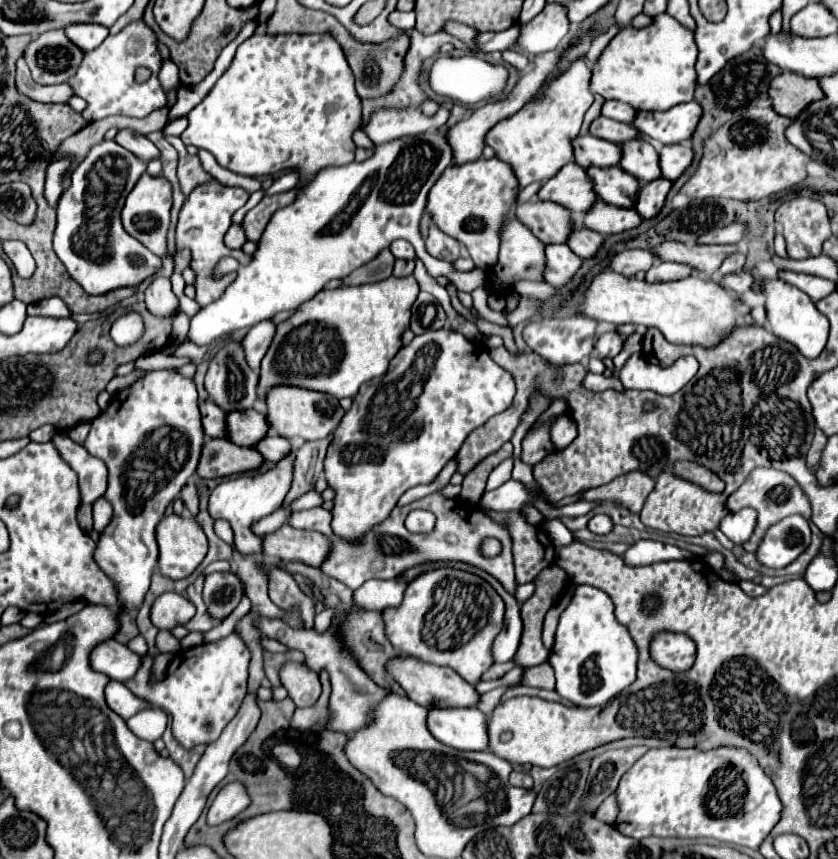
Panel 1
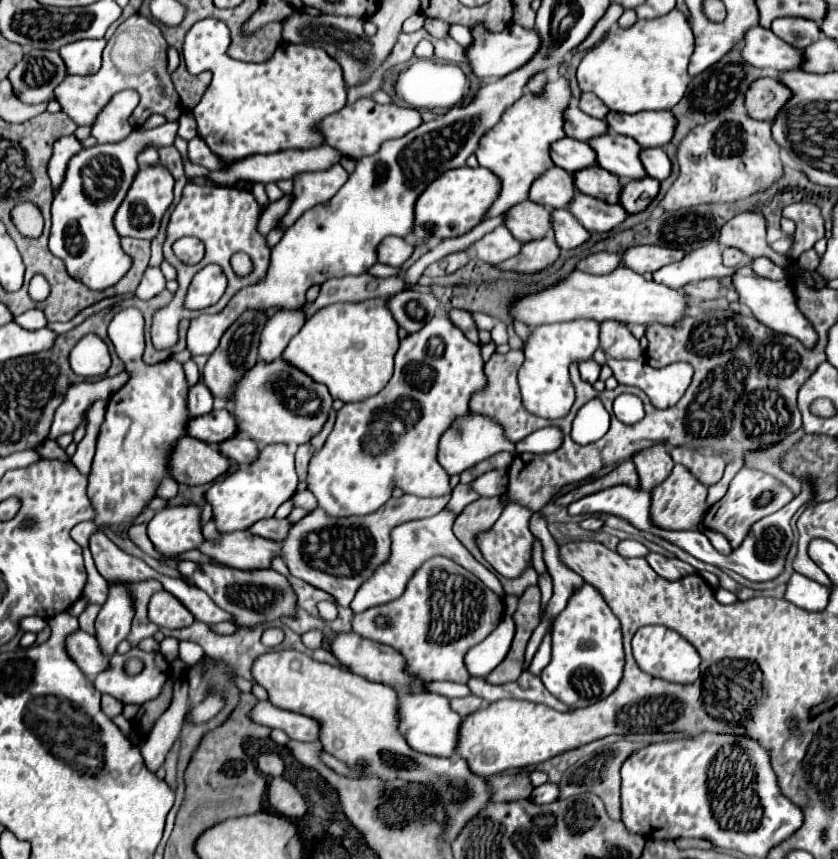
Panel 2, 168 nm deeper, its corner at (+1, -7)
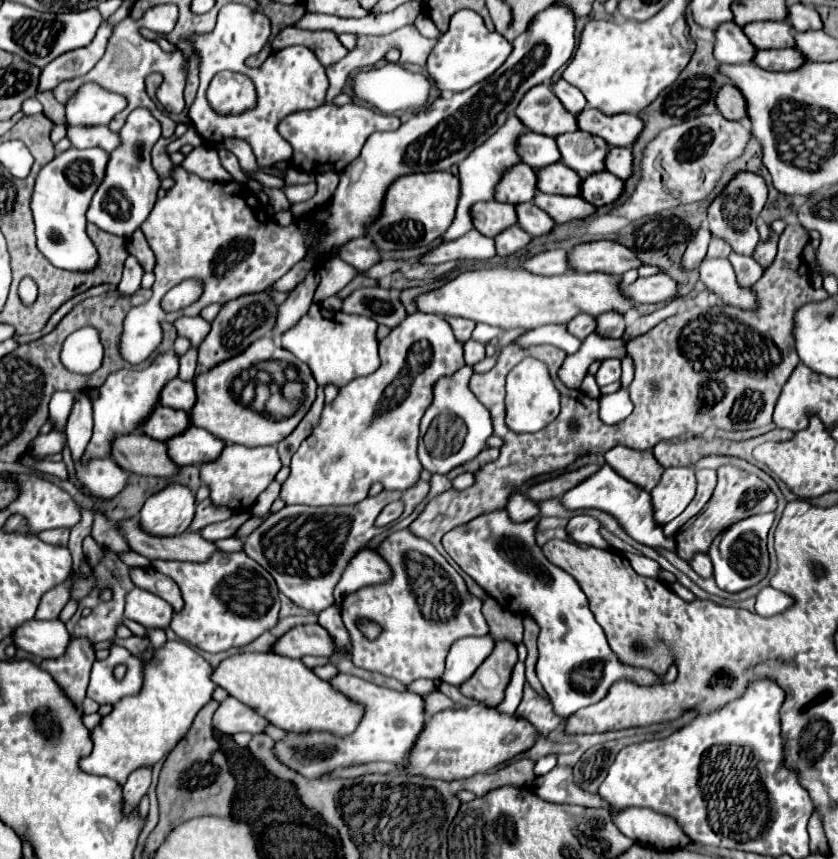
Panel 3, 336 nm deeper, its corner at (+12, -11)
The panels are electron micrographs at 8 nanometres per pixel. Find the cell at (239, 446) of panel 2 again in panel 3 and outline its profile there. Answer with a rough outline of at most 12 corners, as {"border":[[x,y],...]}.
{"border":[[203,428],[167,440],[179,466],[217,460],[225,444]]}

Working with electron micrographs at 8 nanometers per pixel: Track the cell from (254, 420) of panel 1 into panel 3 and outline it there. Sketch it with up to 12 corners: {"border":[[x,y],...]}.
{"border":[[157,406],[141,432],[169,440],[191,426],[187,412]]}

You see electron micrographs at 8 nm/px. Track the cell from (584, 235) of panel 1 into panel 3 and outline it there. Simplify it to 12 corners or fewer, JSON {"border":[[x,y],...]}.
{"border":[[533,202],[519,204],[521,228],[533,238],[555,230],[555,220]]}

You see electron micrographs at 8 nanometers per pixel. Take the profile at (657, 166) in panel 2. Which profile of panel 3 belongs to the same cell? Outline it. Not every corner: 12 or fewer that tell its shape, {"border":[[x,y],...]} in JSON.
{"border":[[631,148],[609,150],[609,172],[621,180],[633,176]]}

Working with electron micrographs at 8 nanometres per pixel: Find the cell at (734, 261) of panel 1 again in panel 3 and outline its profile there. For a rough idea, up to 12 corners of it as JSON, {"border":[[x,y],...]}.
{"border":[[711,240],[707,258],[727,258],[729,244],[723,240]]}

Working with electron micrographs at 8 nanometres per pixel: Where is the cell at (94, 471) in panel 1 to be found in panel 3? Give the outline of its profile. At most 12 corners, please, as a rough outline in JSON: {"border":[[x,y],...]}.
{"border":[[81,394],[67,420],[65,434],[73,462],[91,440],[91,400]]}

